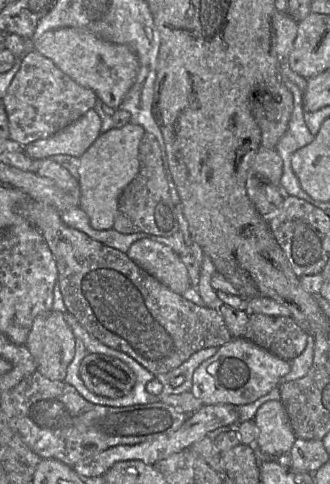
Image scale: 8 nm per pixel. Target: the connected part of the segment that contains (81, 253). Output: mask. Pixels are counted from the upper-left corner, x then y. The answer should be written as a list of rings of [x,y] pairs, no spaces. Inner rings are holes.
[[[30,199],[26,202],[25,217],[39,230],[53,254],[58,270],[57,280],[67,312],[100,343],[126,353],[149,372],[168,373],[197,351],[221,347],[233,339],[218,309],[196,305],[183,295],[170,290],[134,263],[127,254],[68,227],[61,219],[61,212],[54,207]]]

